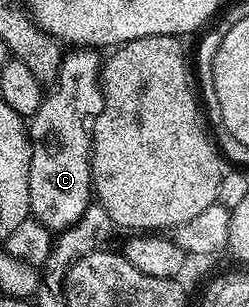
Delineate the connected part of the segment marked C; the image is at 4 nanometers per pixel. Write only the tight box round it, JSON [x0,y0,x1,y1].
[28,47,103,231]

